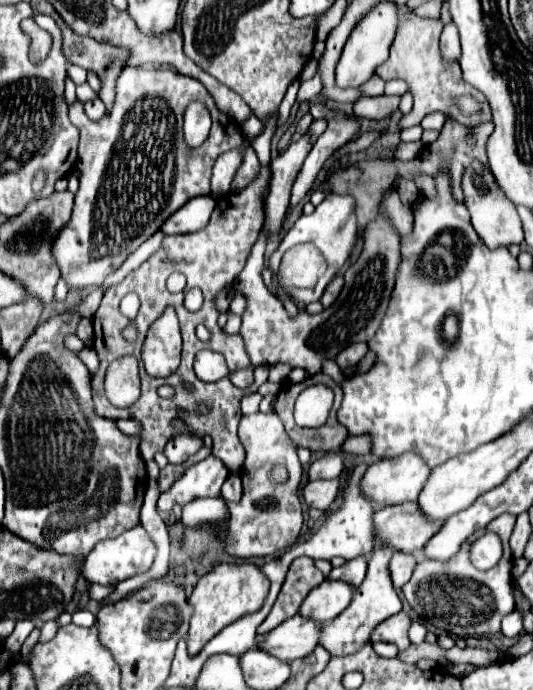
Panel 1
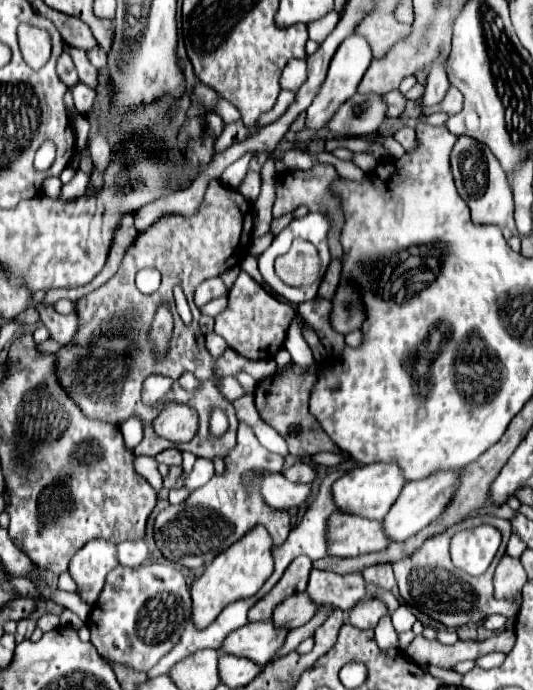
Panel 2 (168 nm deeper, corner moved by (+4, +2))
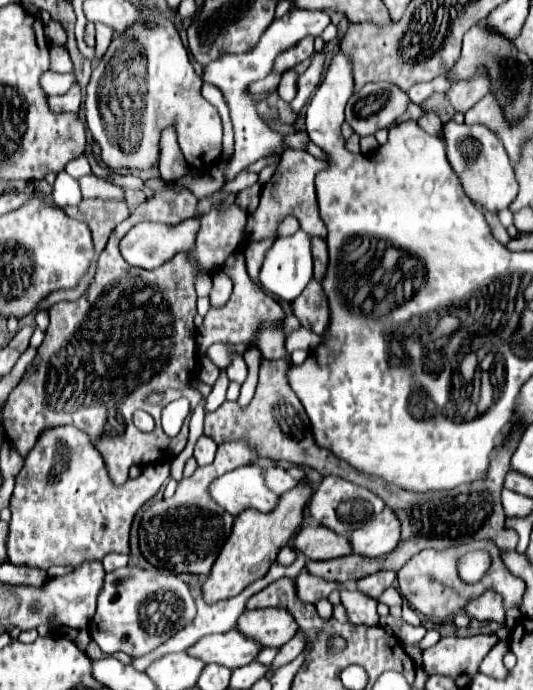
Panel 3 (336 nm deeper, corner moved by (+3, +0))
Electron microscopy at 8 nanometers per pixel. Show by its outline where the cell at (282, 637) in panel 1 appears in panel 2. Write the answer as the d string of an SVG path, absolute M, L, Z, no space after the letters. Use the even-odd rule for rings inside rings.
M249 622L225 638L221 652L253 658L259 666L265 666L285 646L289 630L267 622Z

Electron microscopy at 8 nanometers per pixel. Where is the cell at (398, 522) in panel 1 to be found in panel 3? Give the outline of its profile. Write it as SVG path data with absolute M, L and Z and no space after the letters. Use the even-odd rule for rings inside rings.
M302 526L294 536L292 548L310 560L332 560L350 554L348 536L338 536L324 526Z

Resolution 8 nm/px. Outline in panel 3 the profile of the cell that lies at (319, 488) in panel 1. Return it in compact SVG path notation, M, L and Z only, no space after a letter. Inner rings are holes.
M254 464L226 472L226 476L218 476L210 482L208 492L214 502L232 516L246 508L268 512L278 500L278 494L270 492L262 484L262 468Z

